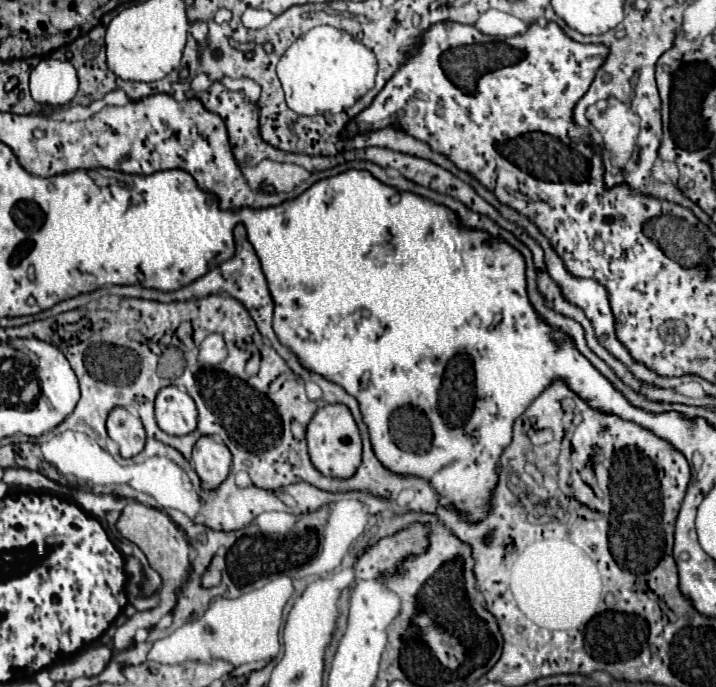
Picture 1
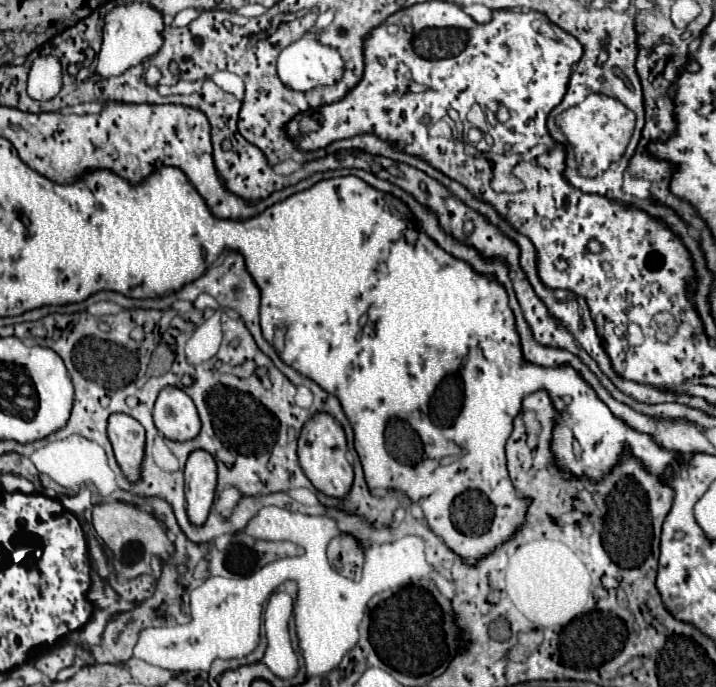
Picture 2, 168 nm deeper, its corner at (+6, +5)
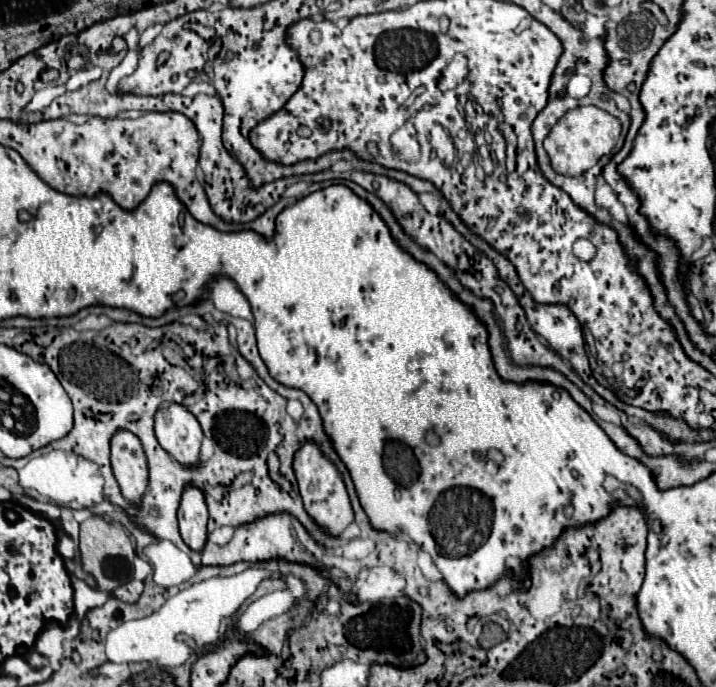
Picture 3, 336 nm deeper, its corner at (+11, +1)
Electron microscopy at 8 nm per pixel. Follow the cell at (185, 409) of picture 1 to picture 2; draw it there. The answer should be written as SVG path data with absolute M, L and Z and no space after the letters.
M164 387L154 405L154 425L172 441L188 441L196 437L200 419L194 401L178 387Z

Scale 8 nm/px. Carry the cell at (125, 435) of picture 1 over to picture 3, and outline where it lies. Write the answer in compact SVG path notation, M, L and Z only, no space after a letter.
M117 431L113 435L111 467L123 497L131 501L135 507L139 507L149 475L147 475L147 459L137 435L129 431Z

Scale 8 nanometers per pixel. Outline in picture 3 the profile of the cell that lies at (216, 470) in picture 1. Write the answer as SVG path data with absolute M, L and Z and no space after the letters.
M195 487L185 489L177 515L185 545L193 551L201 551L207 543L207 503L203 491Z

